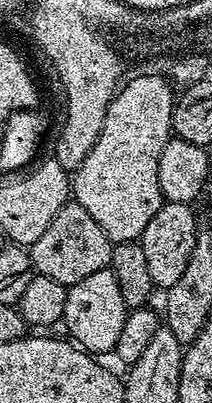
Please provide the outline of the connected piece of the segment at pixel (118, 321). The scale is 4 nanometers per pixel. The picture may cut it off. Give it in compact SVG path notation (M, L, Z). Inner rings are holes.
M112 270L99 271L68 288L62 327L68 330L67 338L80 350L96 357L104 357L107 351L108 354L115 352L129 310L122 301L122 292L118 290L118 281Z

